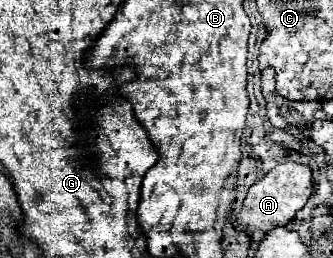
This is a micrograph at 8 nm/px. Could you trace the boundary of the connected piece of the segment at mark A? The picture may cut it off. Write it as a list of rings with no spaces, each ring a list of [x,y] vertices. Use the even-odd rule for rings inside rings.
[[[284,161],[280,165],[276,165],[268,175],[264,175],[256,185],[250,187],[246,199],[244,199],[244,207],[234,223],[234,227],[238,231],[244,233],[266,233],[274,227],[282,227],[288,225],[296,211],[300,211],[306,201],[310,199],[314,191],[314,181],[312,181],[312,171],[308,165],[300,165],[300,163],[292,163],[292,161]]]

